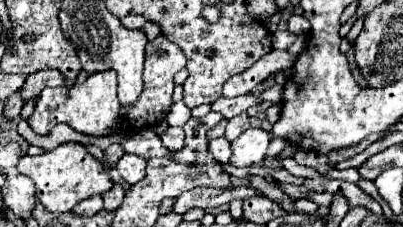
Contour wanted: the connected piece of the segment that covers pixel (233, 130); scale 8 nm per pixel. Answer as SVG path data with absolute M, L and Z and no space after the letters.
M242 113L242 115L238 115L238 117L234 117L234 119L228 121L226 137L228 137L230 141L234 141L234 139L236 139L240 133L244 133L248 127L250 127L250 123L248 123L248 115Z

